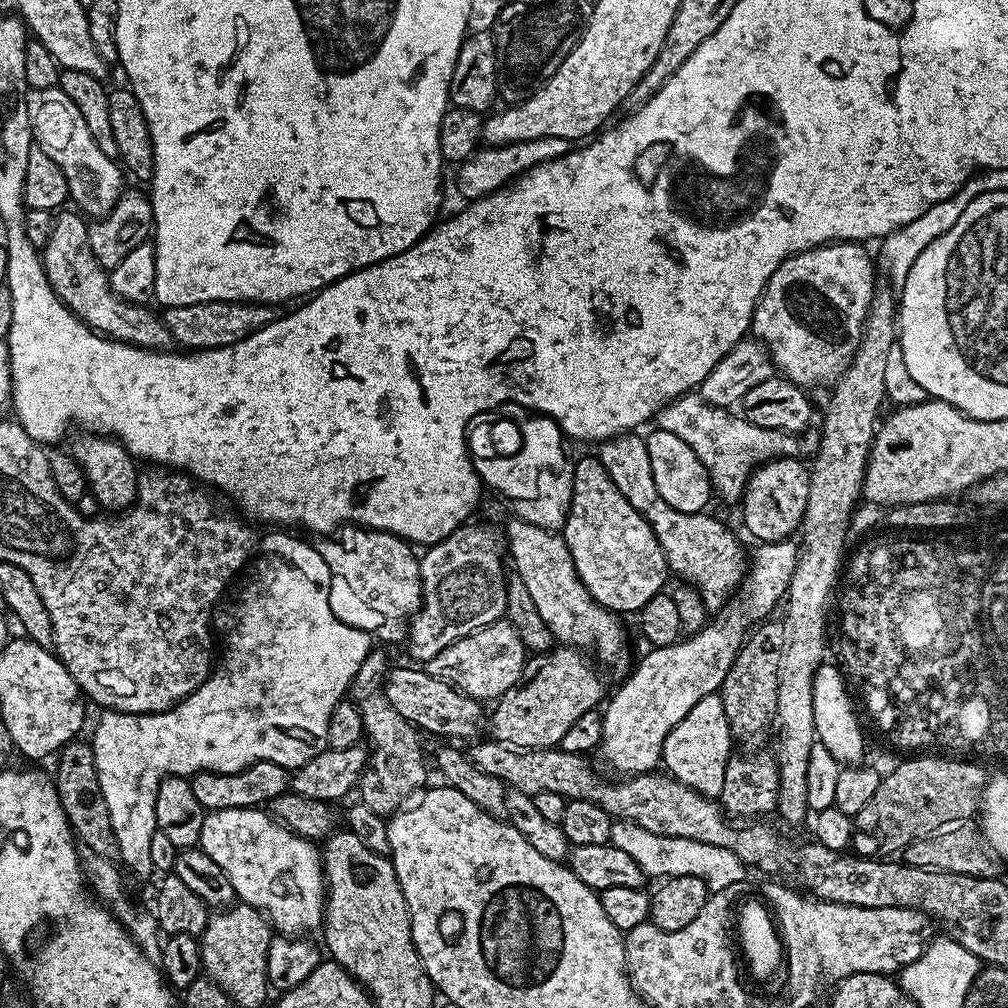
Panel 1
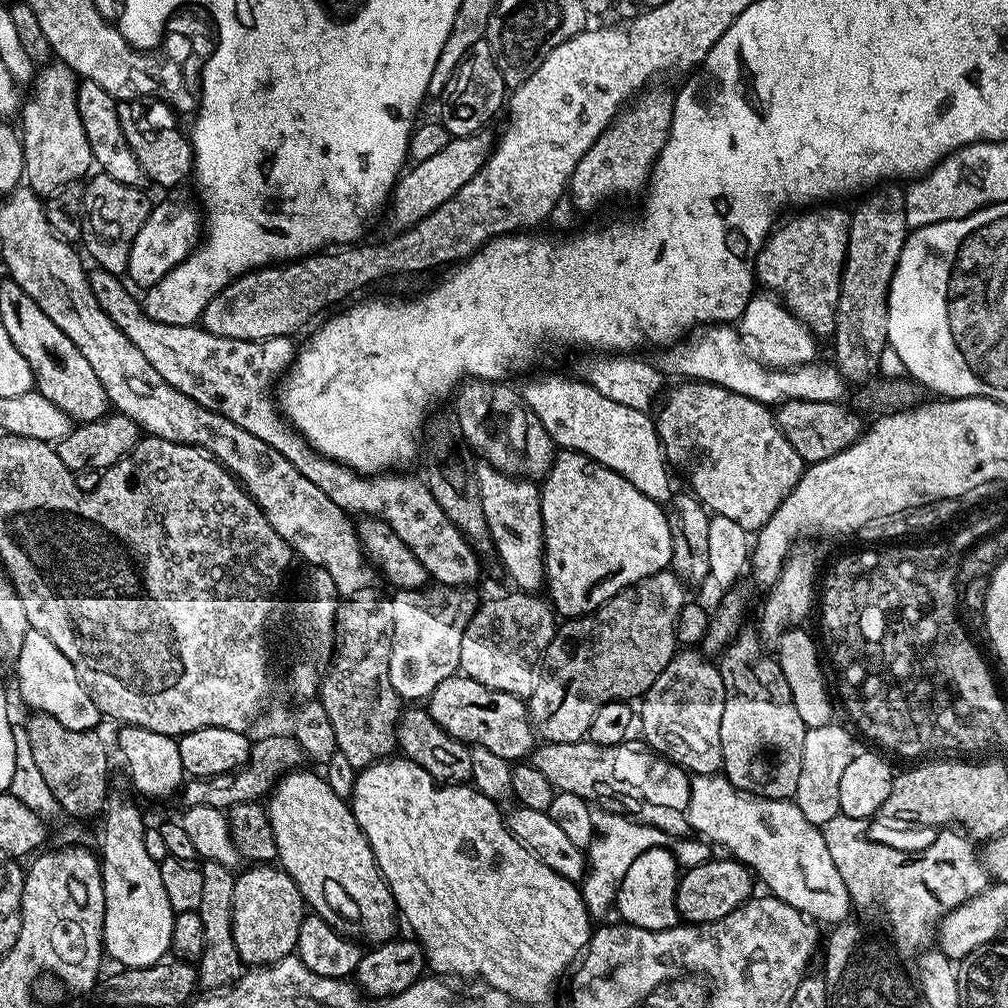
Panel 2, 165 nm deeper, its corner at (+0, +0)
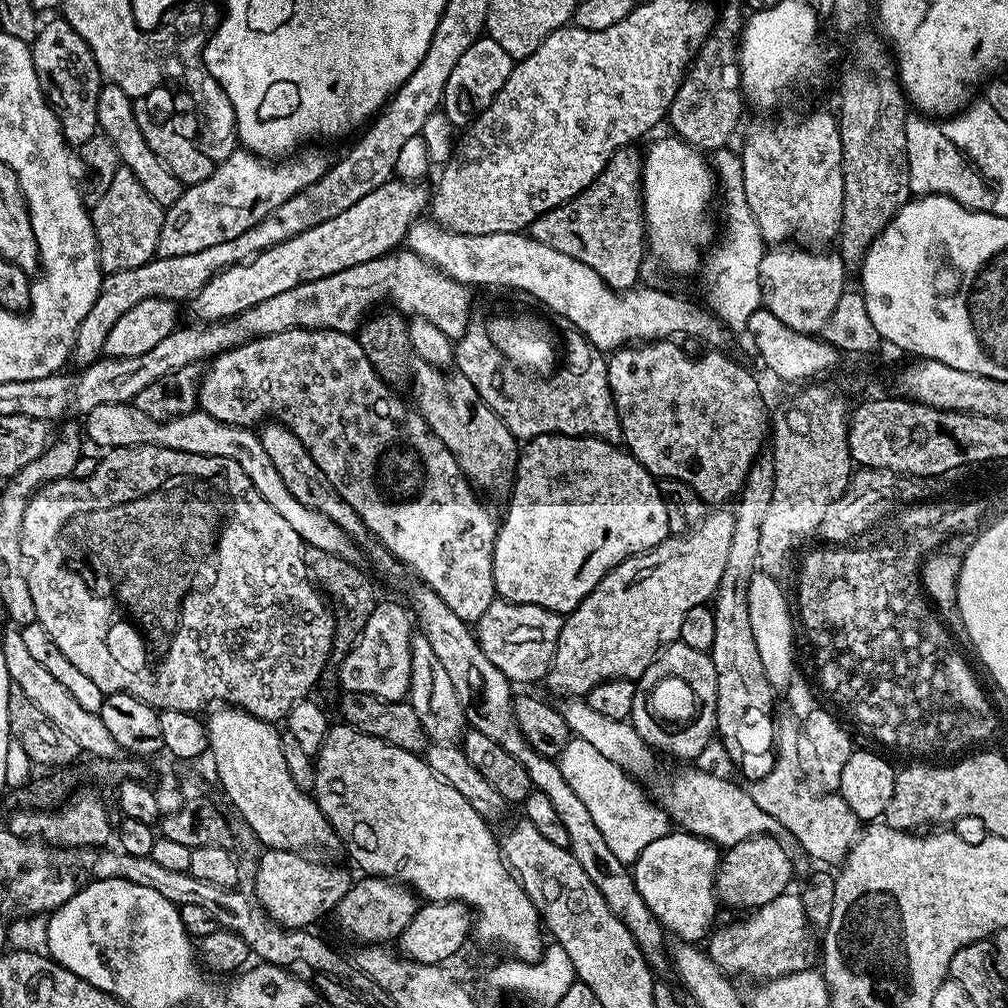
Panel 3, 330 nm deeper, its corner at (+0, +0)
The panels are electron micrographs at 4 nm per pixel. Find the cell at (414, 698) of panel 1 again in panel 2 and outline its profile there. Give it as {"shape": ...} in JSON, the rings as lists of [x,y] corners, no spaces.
{"shape":[[[463,674],[443,679],[427,697],[426,709],[451,737],[468,746],[484,747],[506,761],[521,761],[535,749],[536,735],[528,718],[527,703],[516,695],[482,686]]]}

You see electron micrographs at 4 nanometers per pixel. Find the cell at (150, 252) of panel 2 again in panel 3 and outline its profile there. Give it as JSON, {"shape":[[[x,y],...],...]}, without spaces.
{"shape":[[[237,150],[228,160],[213,167],[210,178],[206,182],[189,184],[184,192],[164,213],[162,222],[162,234],[158,238],[157,256],[181,256],[182,254],[198,254],[198,250],[207,250],[209,246],[218,246],[218,242],[230,242],[230,238],[238,238],[238,234],[246,234],[254,226],[258,226],[267,216],[272,215],[290,198],[302,191],[306,186],[318,182],[322,174],[328,171],[329,161],[324,161],[320,152],[299,153],[300,160],[296,158],[280,158],[271,168],[267,159],[256,156],[247,150]]]}

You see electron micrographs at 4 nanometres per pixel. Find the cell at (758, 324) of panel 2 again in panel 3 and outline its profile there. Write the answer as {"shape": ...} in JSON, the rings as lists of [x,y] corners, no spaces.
{"shape":[[[772,246],[760,259],[760,294],[763,307],[791,330],[815,337],[823,333],[830,314],[846,290],[844,260],[835,251],[809,250],[804,246]]]}

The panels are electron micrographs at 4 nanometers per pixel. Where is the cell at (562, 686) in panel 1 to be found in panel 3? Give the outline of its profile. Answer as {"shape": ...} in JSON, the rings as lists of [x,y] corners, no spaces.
{"shape":[[[712,510],[707,513],[707,516],[700,525],[693,528],[684,536],[669,535],[667,540],[662,541],[656,548],[650,549],[648,552],[643,552],[637,556],[626,558],[618,566],[614,566],[614,570],[610,570],[606,574],[606,578],[602,578],[602,582],[598,582],[598,586],[594,586],[592,593],[576,607],[575,611],[569,613],[564,619],[563,628],[558,634],[558,646],[556,653],[552,659],[552,668],[548,671],[546,684],[549,684],[554,691],[560,695],[560,698],[582,698],[585,697],[590,689],[600,685],[604,681],[614,679],[639,680],[642,674],[646,672],[657,658],[663,646],[673,643],[679,639],[683,619],[686,618],[688,610],[699,604],[707,605],[709,601],[715,597],[718,586],[722,582],[722,570],[726,570],[726,558],[730,558],[730,542],[734,539],[734,520],[735,515],[728,510]]]}

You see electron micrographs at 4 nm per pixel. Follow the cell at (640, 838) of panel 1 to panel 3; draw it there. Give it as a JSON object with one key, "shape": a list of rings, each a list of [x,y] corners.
{"shape":[[[573,737],[561,751],[558,757],[558,763],[562,770],[562,776],[574,790],[574,794],[586,805],[586,810],[590,811],[590,816],[594,824],[602,833],[602,838],[606,841],[606,846],[610,847],[614,856],[623,864],[631,865],[635,863],[640,852],[651,842],[662,838],[666,833],[672,830],[672,820],[663,807],[657,803],[652,804],[645,792],[639,788],[639,784],[631,775],[624,773],[610,758],[603,757],[601,753],[590,742]]]}

